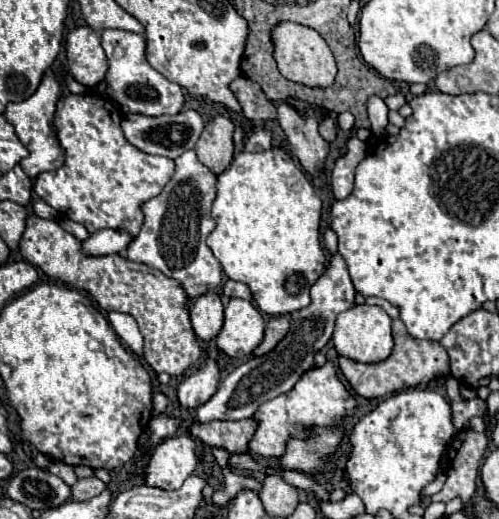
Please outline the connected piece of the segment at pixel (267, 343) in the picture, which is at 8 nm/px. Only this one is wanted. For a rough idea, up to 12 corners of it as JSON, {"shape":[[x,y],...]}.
{"shape":[[273,316],[251,356],[269,354],[287,334],[289,320]]}

